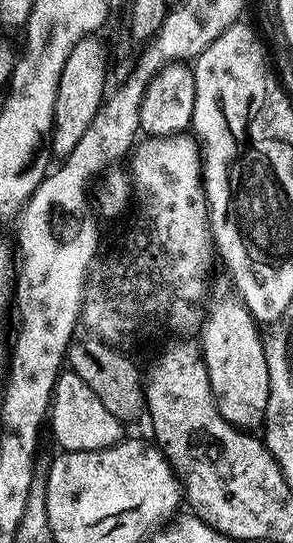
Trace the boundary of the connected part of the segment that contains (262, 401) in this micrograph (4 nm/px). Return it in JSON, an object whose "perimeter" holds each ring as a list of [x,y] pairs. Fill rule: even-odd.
{"perimeter":[[[229,303],[229,307],[217,307],[217,311],[207,311],[205,318],[205,328],[201,331],[201,339],[199,338],[199,346],[205,357],[205,364],[207,365],[207,373],[209,374],[209,380],[211,381],[211,389],[213,390],[213,396],[217,399],[217,408],[219,413],[224,417],[225,420],[229,423],[233,423],[236,427],[242,429],[257,429],[261,423],[261,418],[267,415],[268,407],[268,389],[269,389],[269,367],[267,365],[267,357],[264,356],[264,347],[262,344],[263,335],[260,331],[257,332],[259,328],[259,323],[256,319],[253,318],[251,312],[248,308],[245,307],[245,304],[242,303]]]}

